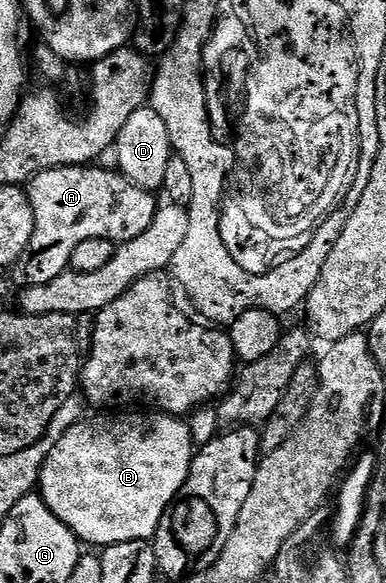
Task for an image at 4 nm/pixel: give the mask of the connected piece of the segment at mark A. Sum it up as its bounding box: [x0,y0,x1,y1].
[16,165,160,285]

